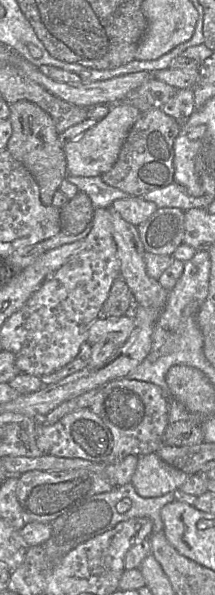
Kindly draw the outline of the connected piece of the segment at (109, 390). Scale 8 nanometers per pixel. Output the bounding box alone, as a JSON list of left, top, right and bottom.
[89,377,169,464]

